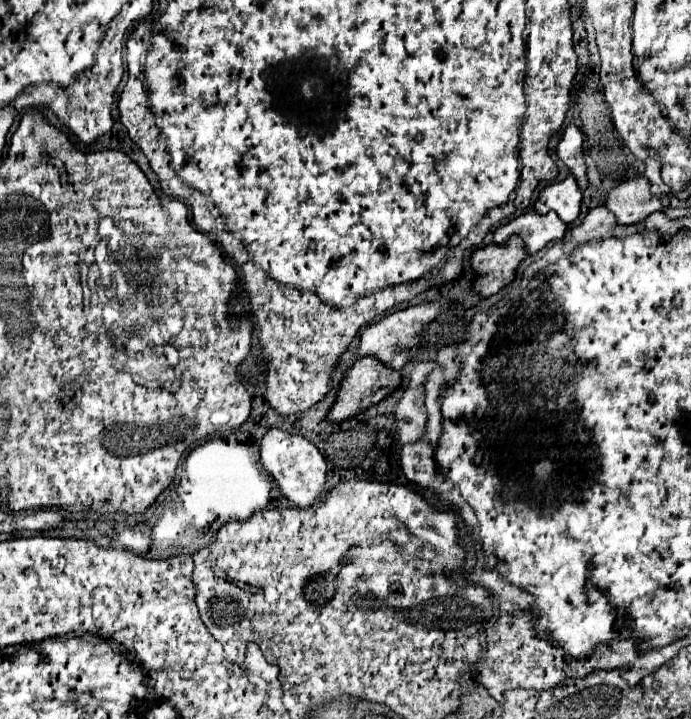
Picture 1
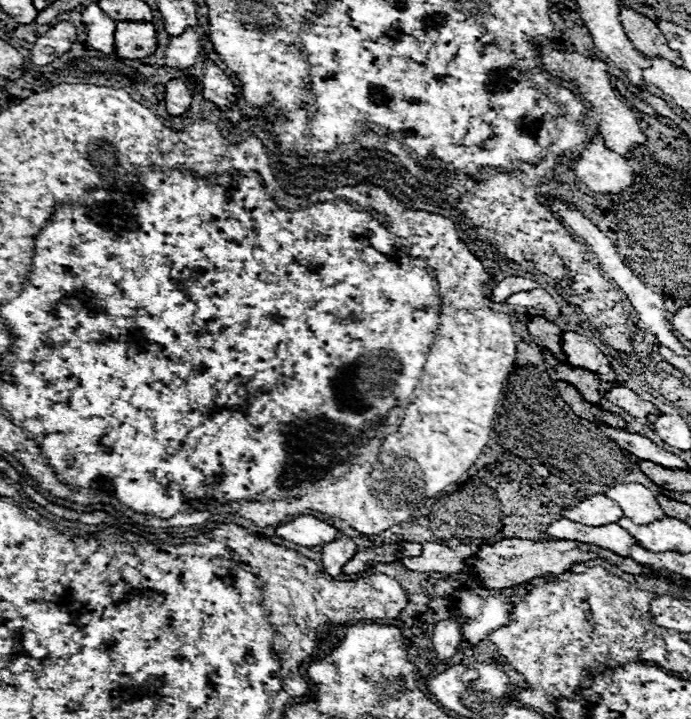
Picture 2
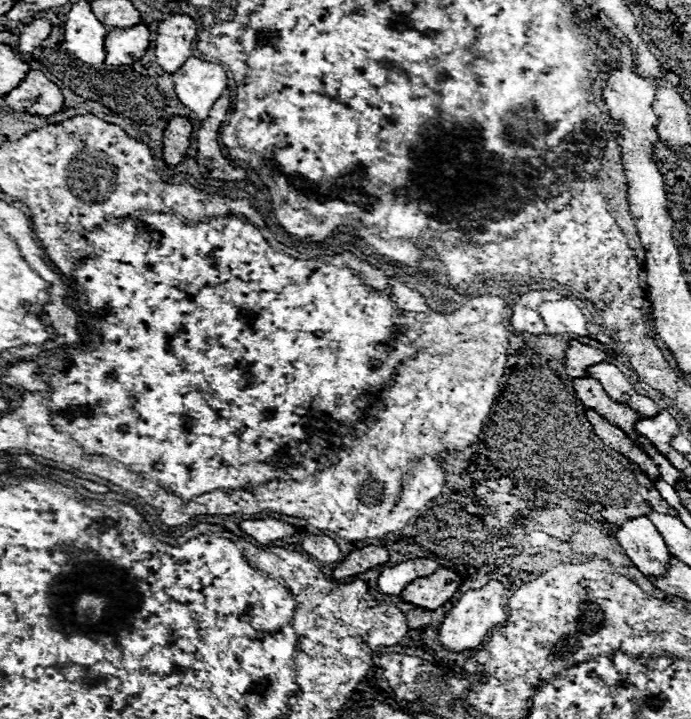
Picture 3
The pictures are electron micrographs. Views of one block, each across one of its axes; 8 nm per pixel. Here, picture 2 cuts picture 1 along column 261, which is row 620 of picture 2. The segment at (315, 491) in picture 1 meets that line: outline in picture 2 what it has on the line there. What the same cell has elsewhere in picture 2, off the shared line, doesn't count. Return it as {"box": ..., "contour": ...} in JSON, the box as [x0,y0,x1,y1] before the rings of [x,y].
{"box":[432,616,462,660],"contour":[[[454,616],[448,618],[448,620],[442,620],[434,626],[432,642],[434,642],[436,654],[438,654],[440,660],[446,660],[446,658],[450,658],[452,654],[458,652],[458,648],[462,644],[460,626],[462,626],[462,620],[458,620]]]}

